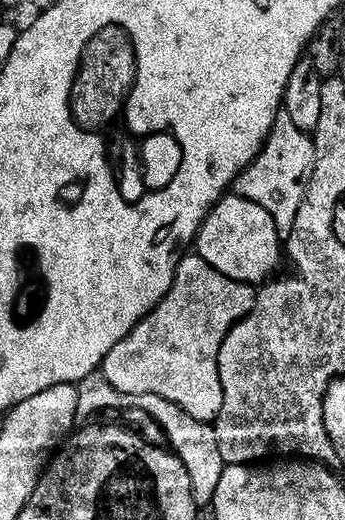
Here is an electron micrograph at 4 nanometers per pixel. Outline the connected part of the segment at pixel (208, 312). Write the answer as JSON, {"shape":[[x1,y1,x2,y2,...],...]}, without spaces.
{"shape":[[192,252,187,256,181,257,174,282,169,287,165,296,157,305,145,316,137,326,131,330,118,344,114,344,114,348,105,356,102,373,104,379,110,384,114,384,114,388,118,388,118,392,126,392,130,396,162,396,162,400,170,400,170,404,178,404,178,408,182,408,190,416,194,416,194,420,202,420,203,422,215,423,216,417,222,412,222,380,218,372,218,356,222,344,226,340,226,336,235,328,240,319,247,316,254,308,256,303,256,290,247,282,239,282,238,280,230,280,226,276,222,276,222,272,218,272,214,268,210,268,210,264,206,264,206,260,202,260,199,254]]}

